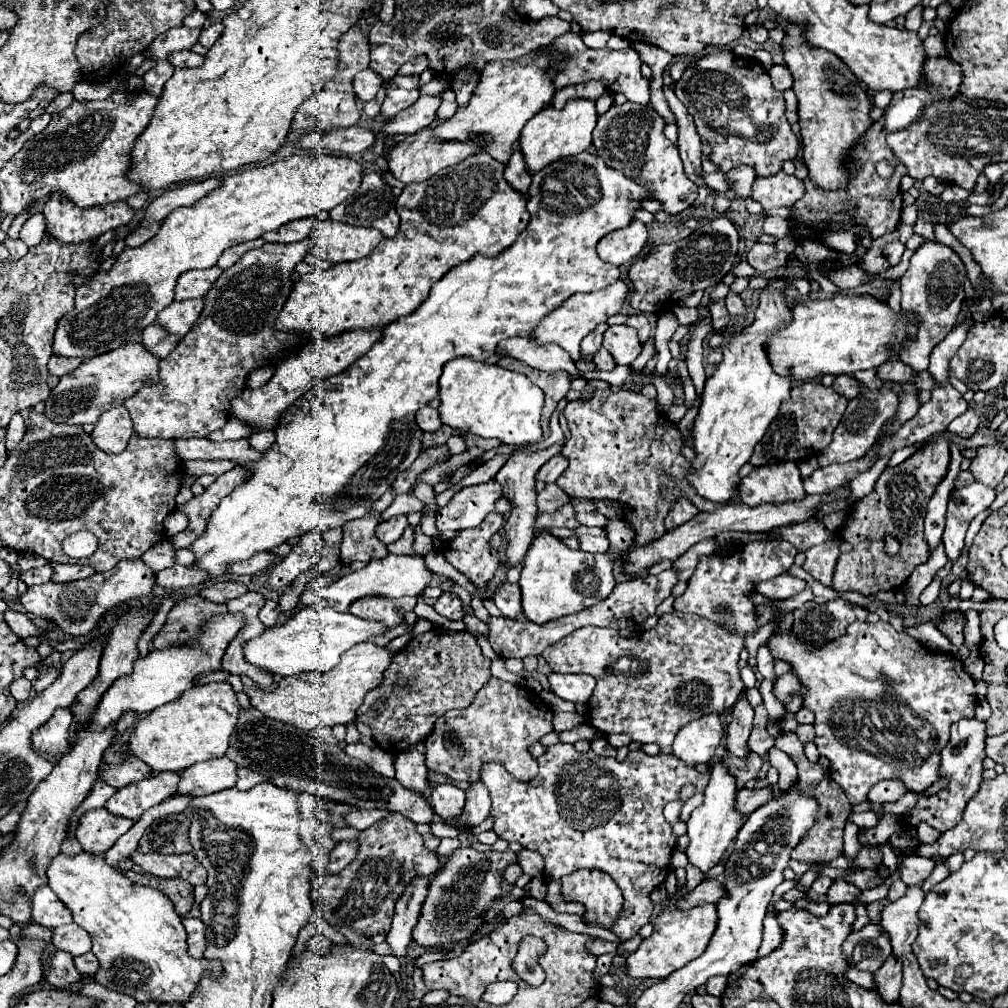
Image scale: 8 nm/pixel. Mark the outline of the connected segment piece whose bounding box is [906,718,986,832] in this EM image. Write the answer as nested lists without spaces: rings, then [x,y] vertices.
[[[962,718],[954,722],[954,726],[950,728],[950,742],[942,750],[942,764],[940,764],[940,776],[950,778],[950,784],[946,790],[940,790],[934,796],[920,800],[912,810],[906,812],[910,826],[916,826],[918,822],[928,822],[938,832],[944,832],[960,822],[968,800],[978,792],[982,782],[982,760],[986,758],[984,740],[986,740],[986,724],[982,720]]]

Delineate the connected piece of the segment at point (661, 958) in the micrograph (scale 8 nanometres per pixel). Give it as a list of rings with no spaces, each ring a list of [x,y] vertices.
[[[716,904],[696,906],[692,910],[662,910],[654,920],[654,932],[646,938],[636,952],[626,958],[626,972],[634,978],[666,978],[674,970],[682,968],[686,962],[698,958],[702,950],[706,950],[710,936],[718,926],[718,910]]]

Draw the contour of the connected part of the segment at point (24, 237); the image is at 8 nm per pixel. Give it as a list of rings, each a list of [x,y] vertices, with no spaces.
[[[40,212],[32,214],[32,218],[22,226],[20,230],[20,240],[26,246],[36,246],[44,238],[44,216]]]

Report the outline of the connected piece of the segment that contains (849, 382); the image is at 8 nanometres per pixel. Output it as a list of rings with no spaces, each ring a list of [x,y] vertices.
[[[840,374],[838,378],[834,378],[832,388],[834,388],[838,394],[844,394],[844,396],[848,396],[848,398],[854,398],[854,396],[858,396],[858,388],[860,388],[860,384],[858,384],[856,378]]]

